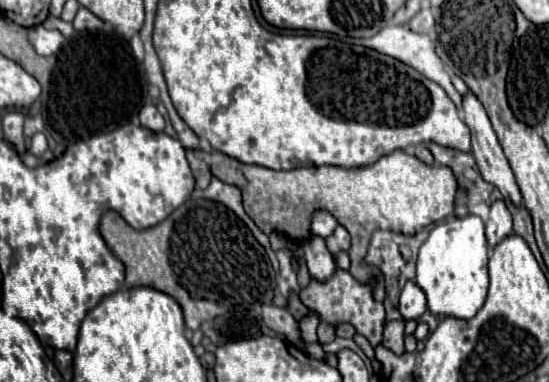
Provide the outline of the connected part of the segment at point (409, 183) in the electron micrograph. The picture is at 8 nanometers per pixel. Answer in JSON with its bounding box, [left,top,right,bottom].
[211,151,459,302]

